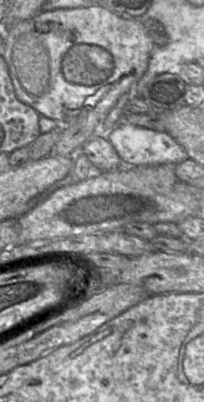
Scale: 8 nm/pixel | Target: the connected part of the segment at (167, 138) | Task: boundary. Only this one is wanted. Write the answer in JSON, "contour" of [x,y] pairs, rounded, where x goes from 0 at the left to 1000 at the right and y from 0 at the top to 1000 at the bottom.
{"contour":[[[578,311],[525,343],[618,413],[877,408],[922,393],[887,361],[809,326]]]}

